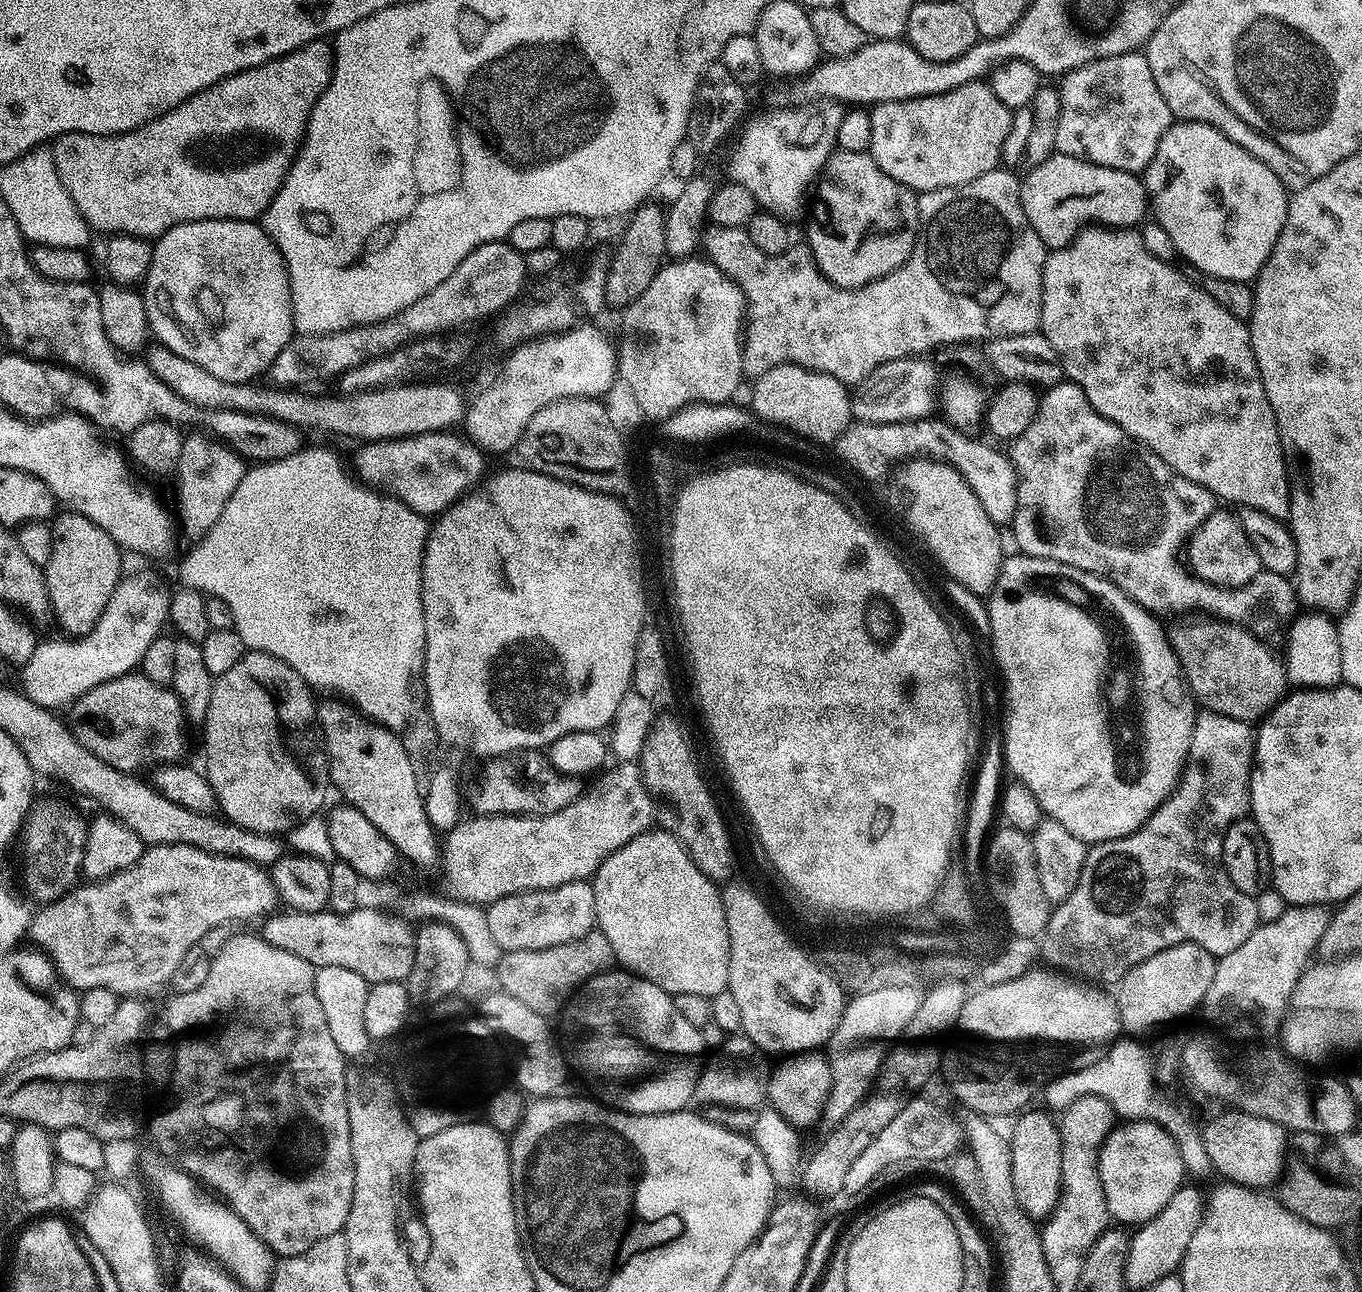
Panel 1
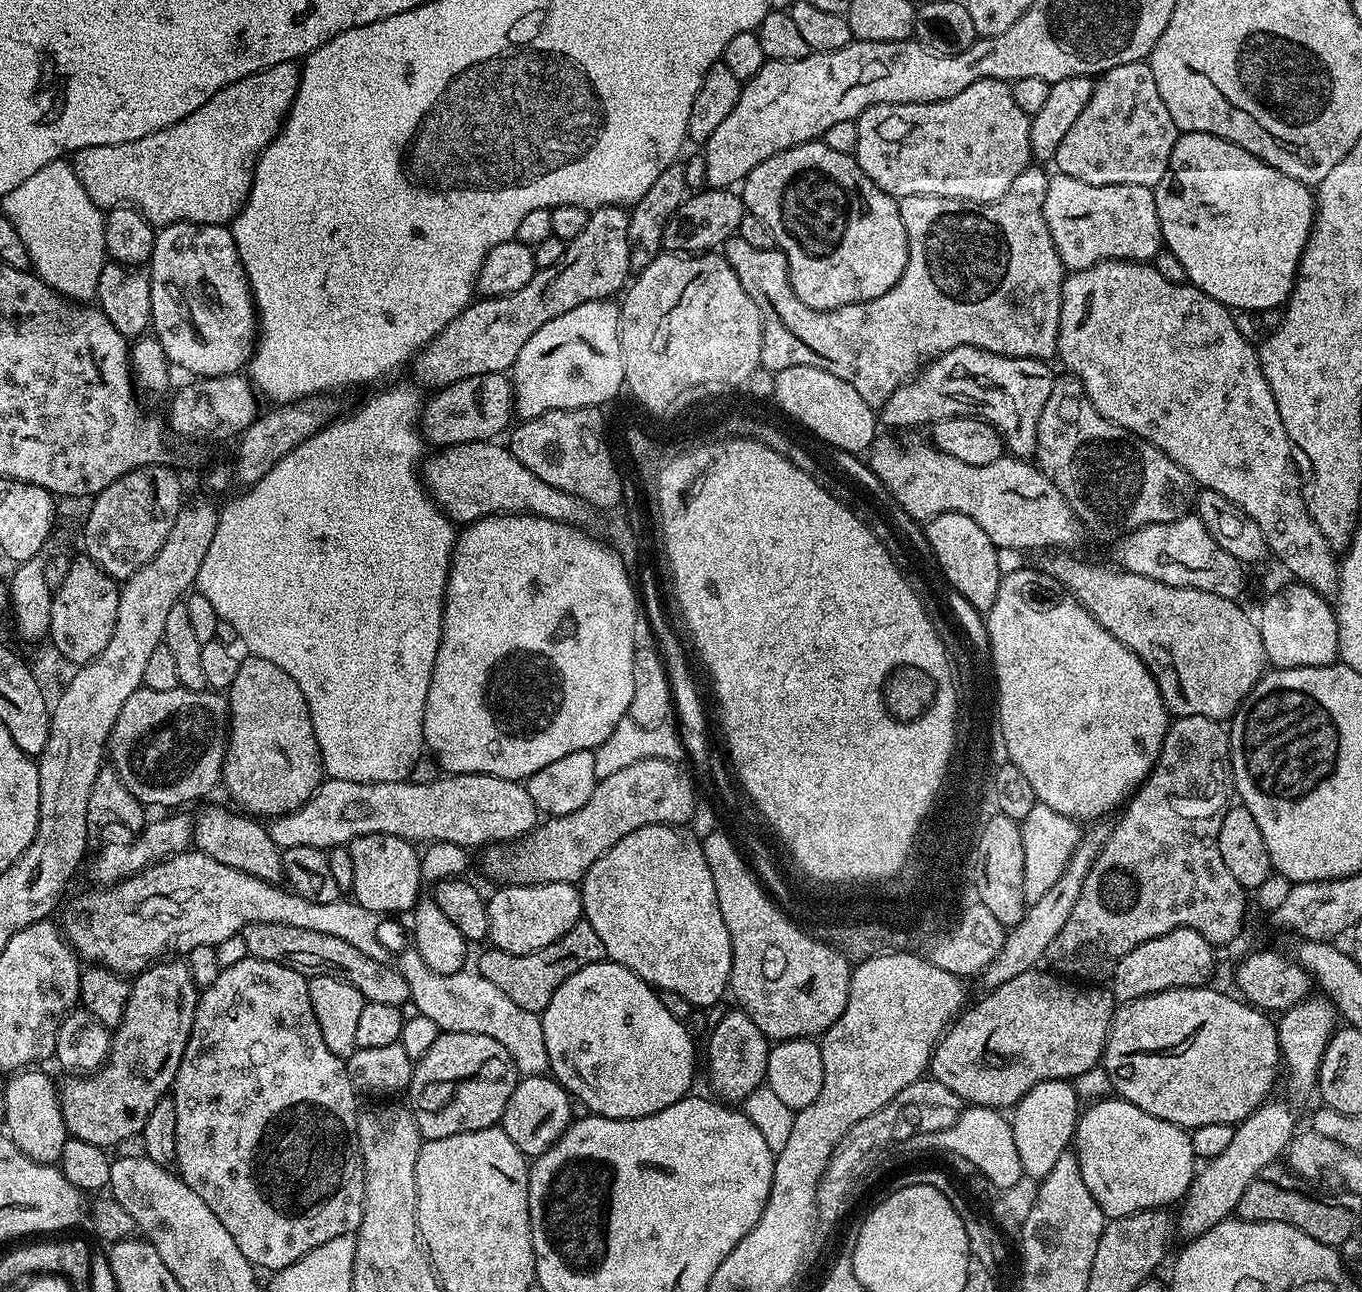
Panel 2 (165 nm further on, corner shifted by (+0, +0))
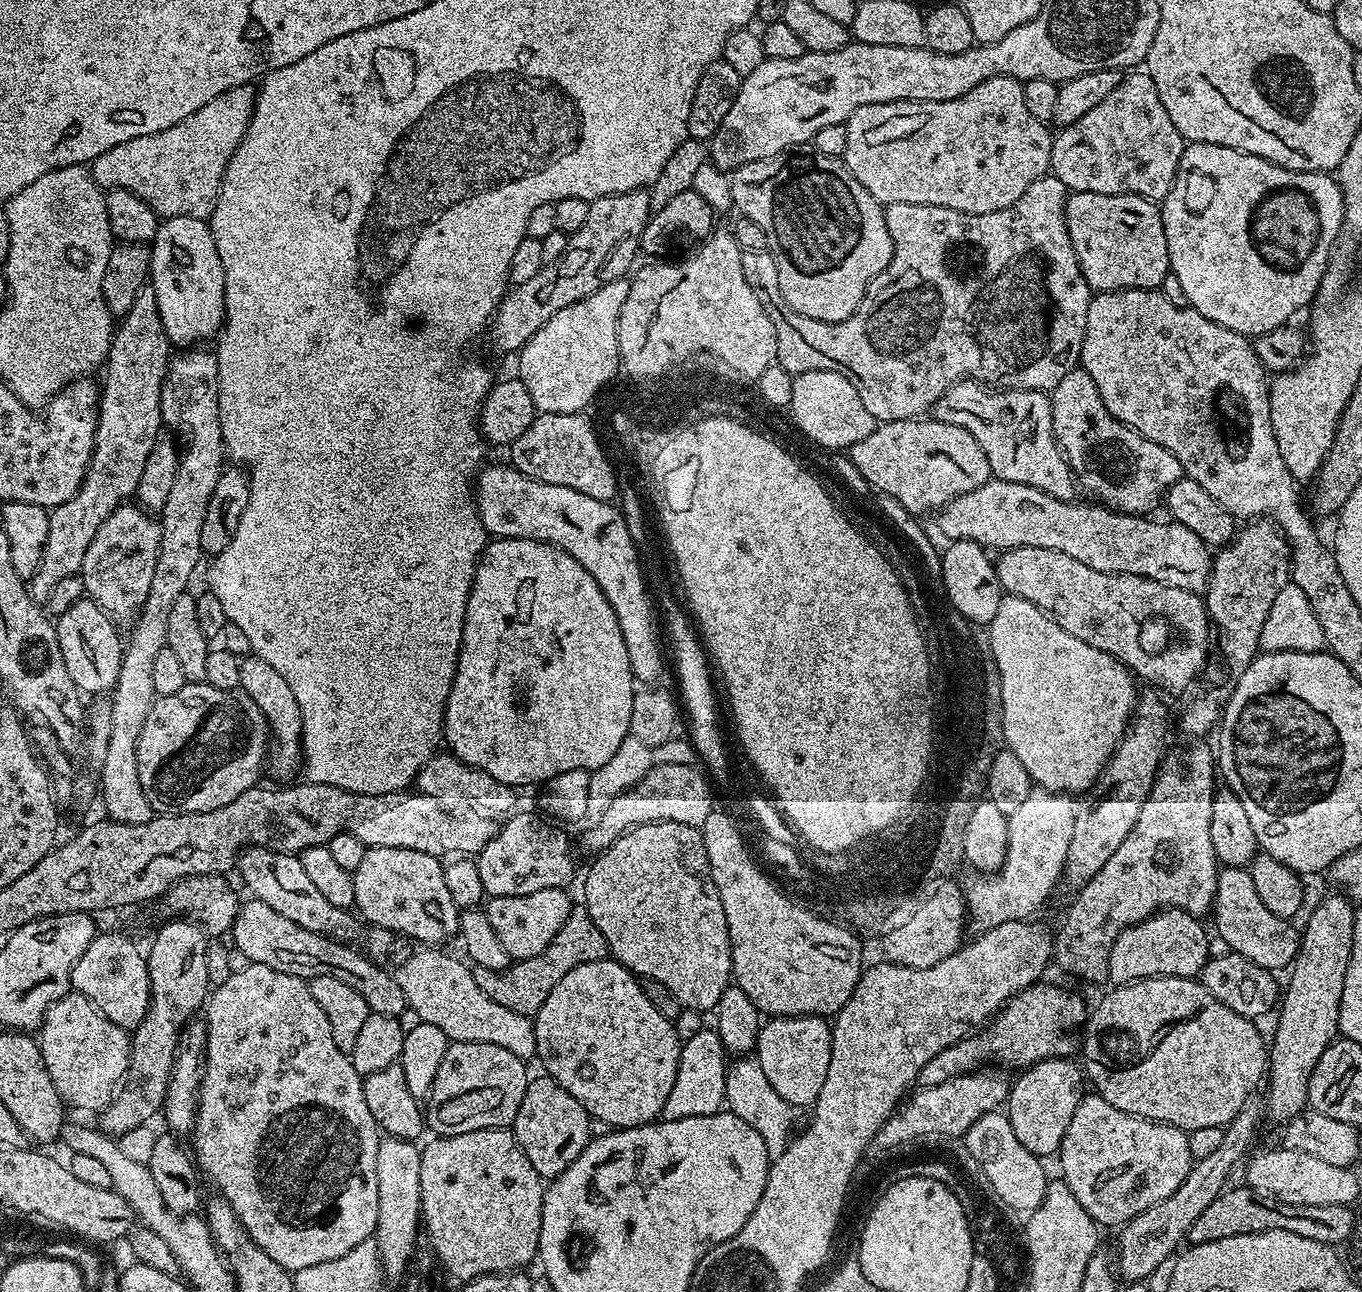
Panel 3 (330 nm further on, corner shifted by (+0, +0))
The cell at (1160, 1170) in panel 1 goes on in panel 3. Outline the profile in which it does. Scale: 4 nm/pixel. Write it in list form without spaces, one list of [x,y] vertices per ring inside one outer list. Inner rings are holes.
[[[1099,1094],[1091,1095],[1081,1099],[1070,1126],[1066,1126],[1058,1153],[1059,1175],[1097,1225],[1123,1226],[1182,1186],[1194,1163],[1188,1133],[1183,1128],[1131,1116],[1110,1106]]]

